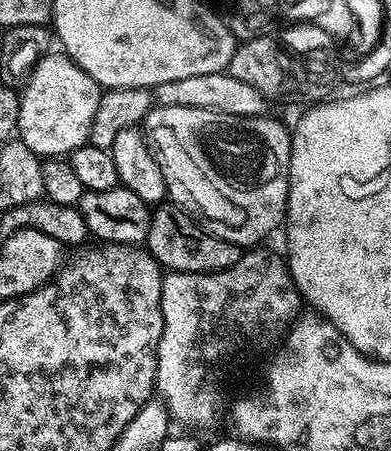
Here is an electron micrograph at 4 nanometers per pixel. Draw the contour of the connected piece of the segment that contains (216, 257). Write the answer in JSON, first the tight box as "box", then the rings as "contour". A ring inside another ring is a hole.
{"box":[146,204,241,273],"contour":[[[157,204],[151,210],[150,231],[146,242],[148,252],[161,267],[173,273],[217,273],[227,265],[238,263],[241,246],[231,245],[229,241],[209,233],[187,208],[179,209],[176,205],[168,204]]]}

